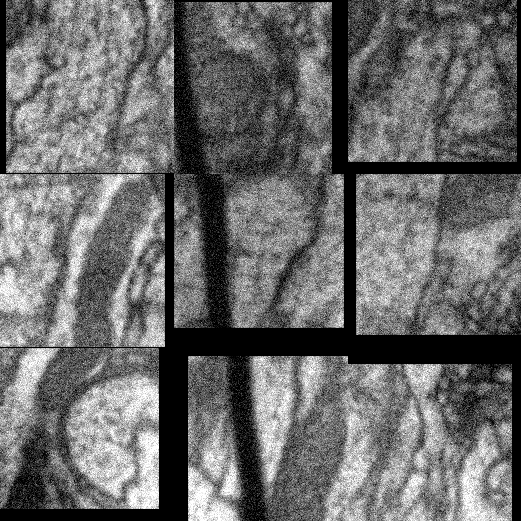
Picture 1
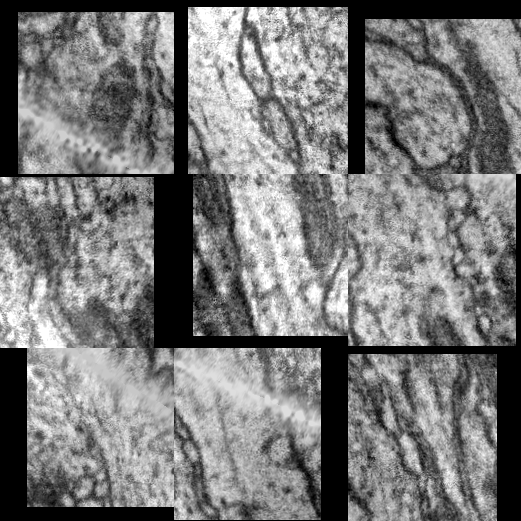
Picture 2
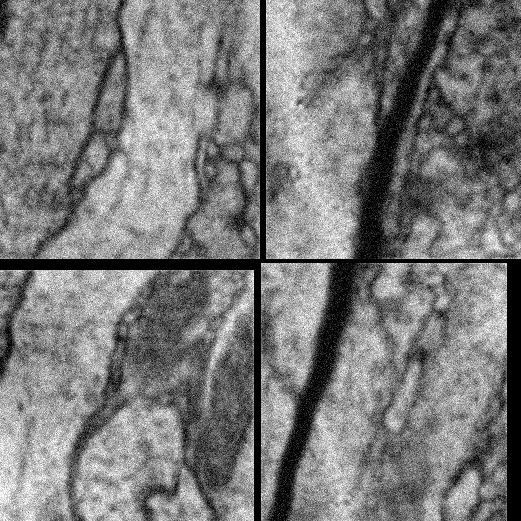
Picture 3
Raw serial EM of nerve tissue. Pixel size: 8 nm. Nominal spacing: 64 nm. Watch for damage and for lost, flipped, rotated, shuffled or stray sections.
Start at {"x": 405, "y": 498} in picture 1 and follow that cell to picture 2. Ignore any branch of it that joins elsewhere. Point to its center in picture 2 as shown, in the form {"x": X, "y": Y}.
{"x": 409, "y": 451}

